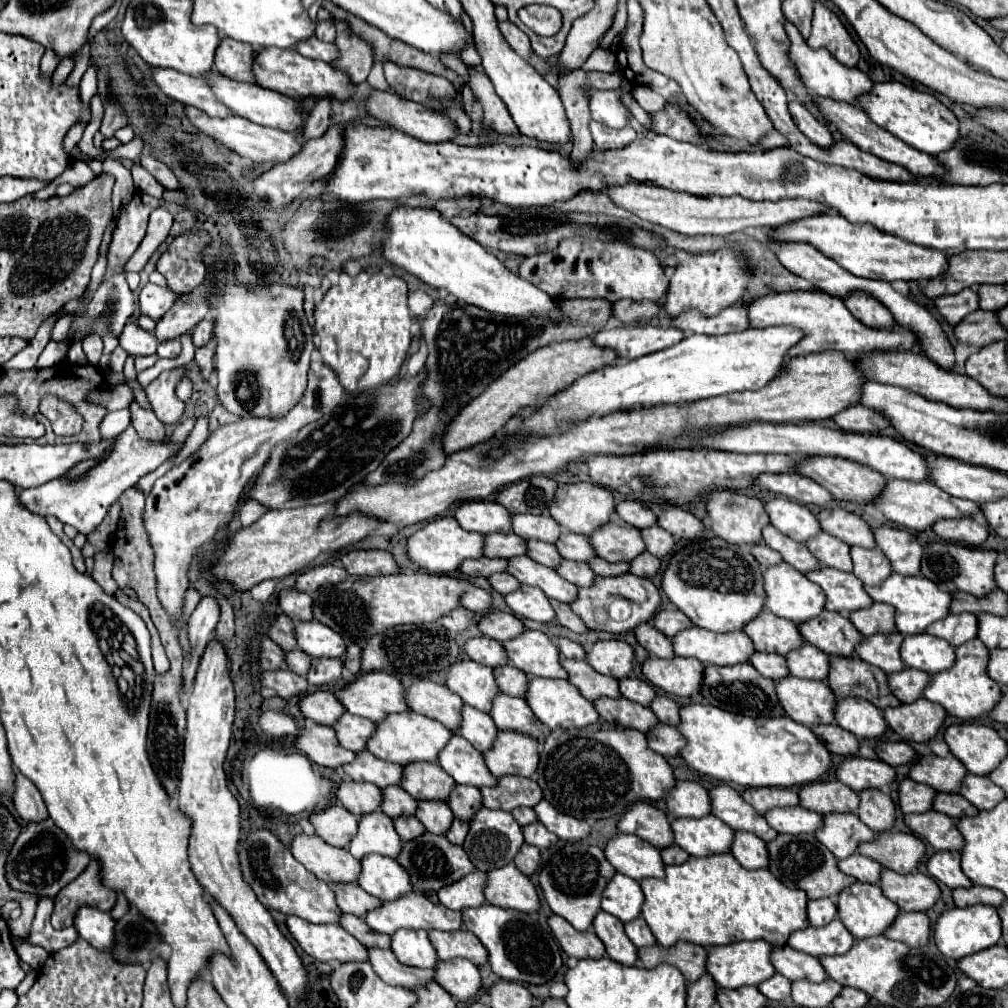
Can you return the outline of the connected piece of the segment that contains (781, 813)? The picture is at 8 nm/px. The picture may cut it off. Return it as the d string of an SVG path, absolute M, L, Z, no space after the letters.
M802 805L790 809L770 809L770 813L764 813L764 817L772 825L772 829L788 835L814 833L822 825L822 815L804 809Z

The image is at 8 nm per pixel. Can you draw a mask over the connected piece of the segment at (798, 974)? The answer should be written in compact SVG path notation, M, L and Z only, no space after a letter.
M788 945L774 947L772 955L770 955L770 961L772 961L776 973L788 977L790 981L808 979L808 981L820 983L820 981L826 979L826 971L822 969L818 957L794 951Z

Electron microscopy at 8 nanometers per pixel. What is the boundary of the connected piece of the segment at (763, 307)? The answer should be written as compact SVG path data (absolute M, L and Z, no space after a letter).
M788 291L788 293L770 293L764 297L756 297L748 305L748 317L752 327L772 327L772 325L792 325L804 331L804 339L790 349L788 357L810 355L818 351L842 351L852 359L874 353L874 351L898 351L898 349L914 349L918 347L916 335L894 323L890 329L874 329L862 325L844 305L840 297L828 295L824 291Z

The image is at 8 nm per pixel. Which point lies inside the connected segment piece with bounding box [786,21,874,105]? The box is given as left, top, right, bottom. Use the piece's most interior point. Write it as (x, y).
(819, 70)

